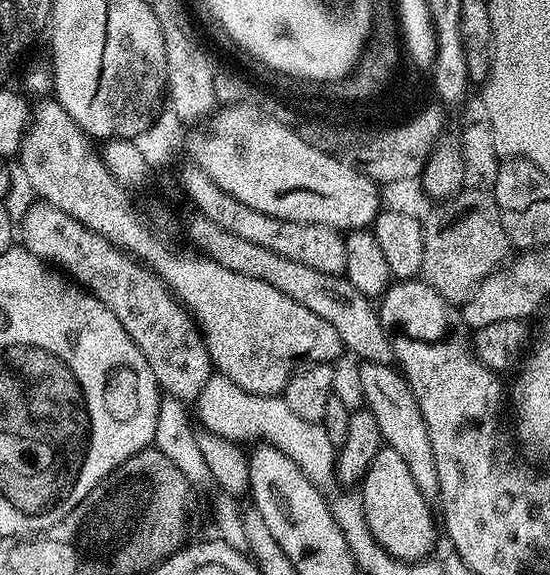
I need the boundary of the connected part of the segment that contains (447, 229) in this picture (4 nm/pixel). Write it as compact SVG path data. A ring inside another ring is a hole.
M462 188L453 197L434 205L437 207L423 222L423 268L420 277L451 304L464 302L488 274L508 259L505 257L511 251L511 243L492 193L488 189L469 189Z

